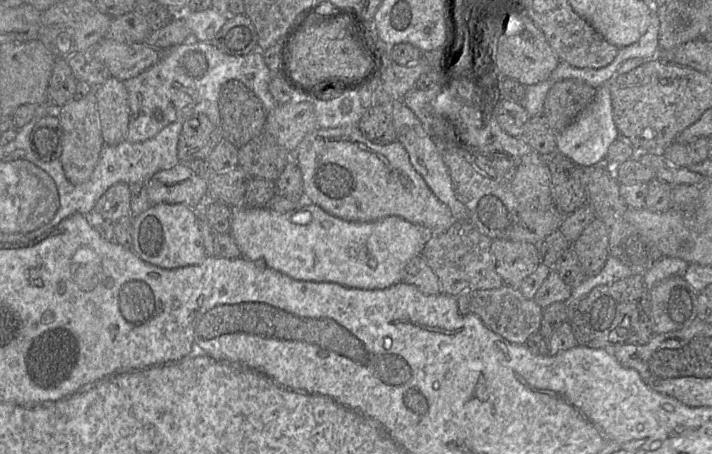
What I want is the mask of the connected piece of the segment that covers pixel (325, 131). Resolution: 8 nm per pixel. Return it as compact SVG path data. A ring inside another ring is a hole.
M357 125L318 128L291 154L302 173L304 199L335 217L371 222L398 216L429 232L442 232L456 222L450 209L433 194L415 170L398 140L377 145L369 141Z

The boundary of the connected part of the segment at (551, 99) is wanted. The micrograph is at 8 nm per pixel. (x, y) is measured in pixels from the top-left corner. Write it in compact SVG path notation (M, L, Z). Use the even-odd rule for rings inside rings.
M566 79L556 82L545 98L542 118L557 134L593 102L596 92L596 88L580 80Z

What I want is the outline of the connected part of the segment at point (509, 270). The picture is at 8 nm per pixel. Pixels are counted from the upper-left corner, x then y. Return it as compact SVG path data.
M494 239L491 254L495 271L504 284L512 288L519 288L522 281L541 263L538 245L528 242Z

